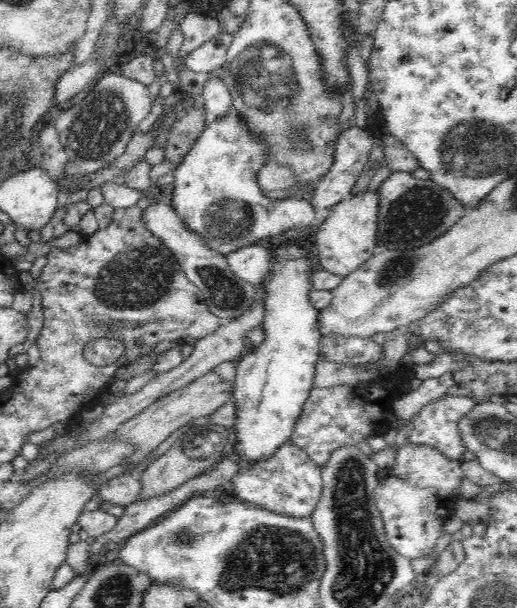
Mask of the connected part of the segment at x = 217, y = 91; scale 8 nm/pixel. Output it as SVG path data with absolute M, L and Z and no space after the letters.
M222 77L212 78L206 82L201 103L205 106L208 123L229 115L232 111L232 98Z

